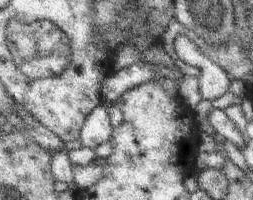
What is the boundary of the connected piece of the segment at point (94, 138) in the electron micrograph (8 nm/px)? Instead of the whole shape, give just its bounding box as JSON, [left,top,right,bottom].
[79,104,115,149]

